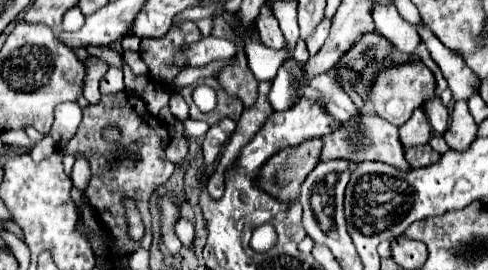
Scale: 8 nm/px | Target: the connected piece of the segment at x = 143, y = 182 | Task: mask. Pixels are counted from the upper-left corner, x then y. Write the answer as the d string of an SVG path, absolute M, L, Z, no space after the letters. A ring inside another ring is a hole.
M116 92L116 94L104 94L98 104L90 104L84 108L84 118L78 126L78 132L68 142L64 154L78 154L82 152L92 168L92 180L88 184L88 198L92 206L98 210L100 224L106 226L106 230L114 236L118 246L122 250L134 252L138 248L148 248L150 238L144 238L140 242L134 242L128 234L128 218L126 218L126 206L124 200L130 198L136 202L136 208L142 216L142 222L146 230L150 228L150 212L148 212L148 200L150 194L162 186L174 172L174 162L166 158L166 146L170 144L170 132L164 122L160 122L156 116L148 114L144 108L144 118L140 112L136 112L134 100L130 102L128 92ZM118 124L120 140L106 142L104 140L104 128ZM122 150L130 150L142 156L140 162L130 162L126 156L122 156Z

